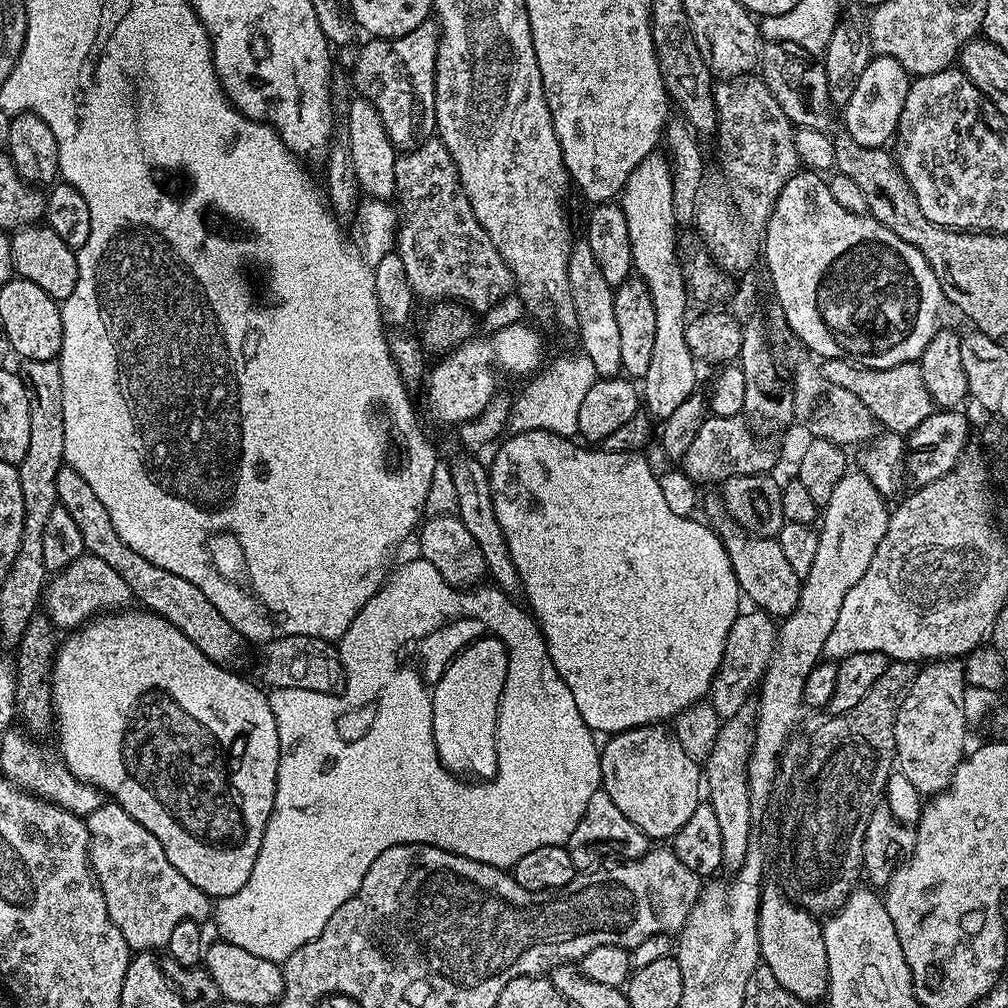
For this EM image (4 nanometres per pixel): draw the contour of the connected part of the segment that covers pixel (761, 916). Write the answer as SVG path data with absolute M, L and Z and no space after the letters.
M765 883L758 910L760 959L790 994L809 1002L823 1001L828 990L826 942L821 921L805 908L792 903L775 883Z

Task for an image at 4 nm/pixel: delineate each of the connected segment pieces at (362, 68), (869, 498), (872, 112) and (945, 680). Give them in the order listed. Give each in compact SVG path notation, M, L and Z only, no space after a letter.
M429 18L423 24L410 30L410 34L395 36L393 40L372 38L356 56L350 84L357 88L359 95L378 110L382 126L390 142L398 150L407 150L429 139L436 132L436 51L440 41L440 29L435 19Z
M848 470L842 478L838 478L828 501L822 505L822 515L818 520L818 550L814 553L814 562L802 577L796 609L789 616L783 617L779 625L776 633L776 653L770 658L764 679L758 685L760 700L758 699L756 709L756 737L748 763L748 793L752 795L753 805L760 806L772 792L772 779L776 776L776 763L780 760L780 751L783 750L804 704L806 678L812 667L821 659L824 643L830 630L834 630L838 622L838 610L842 610L846 594L860 581L862 574L866 574L870 558L874 558L874 550L878 550L878 542L882 542L886 534L890 508L884 504L887 504L885 497L881 496L874 482L870 482L870 478L866 478L864 472Z
M876 56L869 59L862 74L852 85L852 90L848 93L848 101L842 106L843 131L850 138L854 138L858 146L885 147L895 137L900 127L900 115L903 114L906 106L909 83L908 69L903 68L894 58Z
M936 658L917 671L899 701L892 727L896 743L895 763L898 772L905 775L921 794L944 791L966 755L964 735L970 721L963 714L965 687L963 663L956 658Z

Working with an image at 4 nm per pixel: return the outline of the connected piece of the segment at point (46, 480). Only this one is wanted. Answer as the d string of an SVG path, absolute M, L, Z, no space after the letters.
M32 360L23 366L22 376L32 397L30 445L17 467L23 498L23 526L43 535L50 512L58 506L56 478L64 464L65 420L62 418L61 370L59 363L53 360Z

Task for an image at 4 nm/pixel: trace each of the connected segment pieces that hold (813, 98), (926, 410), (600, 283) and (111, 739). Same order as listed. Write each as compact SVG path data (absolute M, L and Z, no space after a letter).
M768 42L763 45L762 59L758 65L762 73L764 85L774 94L778 106L782 106L782 114L797 129L816 130L827 133L832 124L834 105L828 93L828 83L823 63L799 64L792 60L787 47L779 42Z
M828 358L819 367L827 381L854 394L855 398L866 406L875 423L889 432L911 434L934 411L932 396L926 390L926 382L922 382L919 363L870 368L857 366L848 358Z
M577 241L568 256L567 280L570 282L570 298L574 302L576 328L580 332L583 355L594 364L597 377L619 376L622 372L622 353L618 343L618 324L614 322L613 287L602 275L597 259L591 253L587 241Z
M116 610L111 614L101 614L87 624L69 631L65 635L68 637L65 640L63 637L57 647L50 683L54 721L60 731L59 755L73 775L100 789L105 797L111 798L122 810L126 810L134 822L146 826L146 830L150 830L150 834L162 842L162 850L166 850L170 866L174 866L182 878L190 878L190 882L194 882L194 886L198 886L198 890L205 892L209 898L229 896L246 886L246 878L250 878L250 870L254 870L254 858L258 858L258 850L262 846L266 822L274 810L280 743L278 722L274 722L274 710L270 710L268 701L269 693L263 687L235 676L225 665L206 658L206 654L202 654L202 650L198 650L198 646L194 646L194 642L190 642L182 630L178 630L164 617L155 616L147 610L132 611Z

